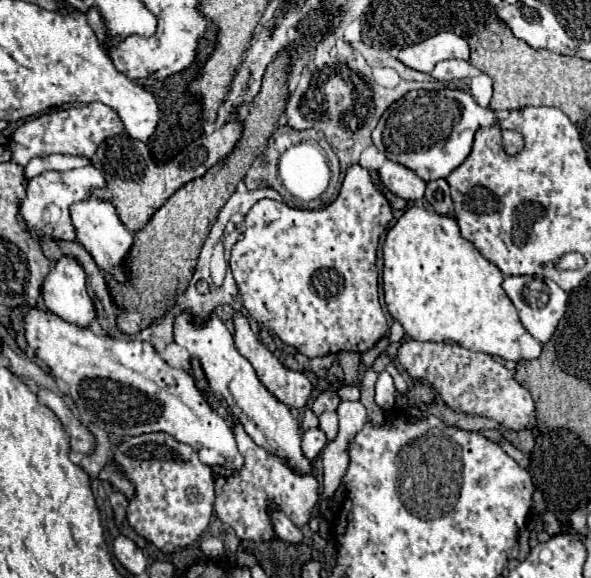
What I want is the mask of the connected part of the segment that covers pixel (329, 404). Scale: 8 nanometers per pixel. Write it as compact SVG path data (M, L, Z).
M325 390L325 392L321 392L321 396L313 402L311 410L313 410L317 416L321 416L321 412L325 412L325 410L335 410L339 402L341 402L341 400L339 400L339 396L337 396L335 392Z

